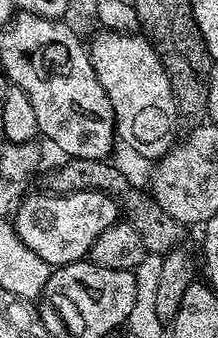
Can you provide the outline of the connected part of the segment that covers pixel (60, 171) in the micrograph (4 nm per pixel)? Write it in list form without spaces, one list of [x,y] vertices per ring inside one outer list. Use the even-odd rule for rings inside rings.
[[[68,157],[63,166],[51,169],[45,176],[46,191],[52,195],[67,195],[82,191],[100,191],[114,196],[120,203],[120,209],[125,211],[128,223],[134,226],[141,240],[145,243],[148,253],[157,256],[166,255],[172,248],[182,242],[184,227],[165,213],[146,189],[135,188],[119,174],[111,162],[95,159],[77,159]]]

